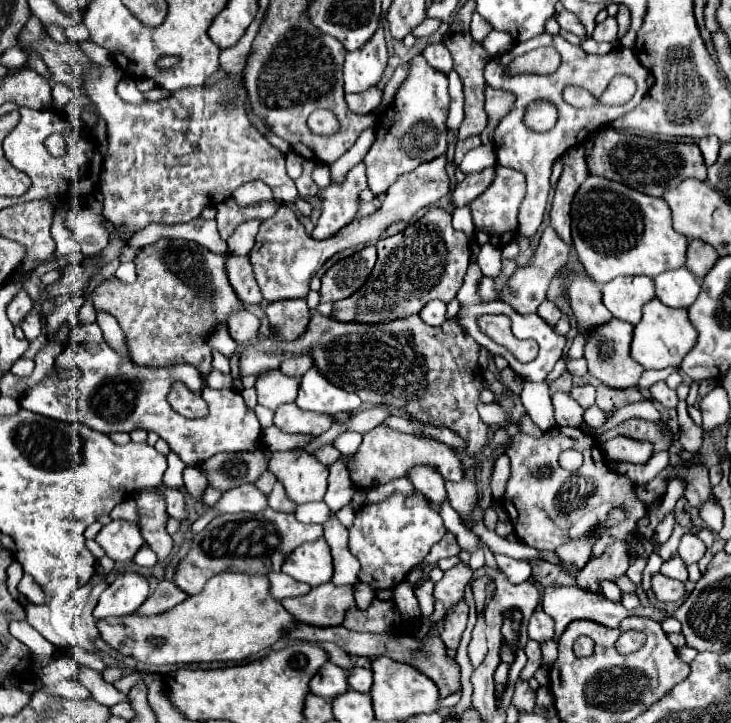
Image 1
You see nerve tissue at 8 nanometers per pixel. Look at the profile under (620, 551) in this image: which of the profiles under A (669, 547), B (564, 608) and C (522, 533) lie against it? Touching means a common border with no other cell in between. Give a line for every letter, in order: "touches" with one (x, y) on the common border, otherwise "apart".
A: apart
B: touches (587, 590)
C: touches (612, 544)

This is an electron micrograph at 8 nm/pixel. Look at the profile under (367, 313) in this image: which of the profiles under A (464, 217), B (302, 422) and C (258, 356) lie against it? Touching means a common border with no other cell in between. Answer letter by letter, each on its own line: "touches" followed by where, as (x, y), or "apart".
A: touches (457, 229)
B: apart
C: touches (374, 322)

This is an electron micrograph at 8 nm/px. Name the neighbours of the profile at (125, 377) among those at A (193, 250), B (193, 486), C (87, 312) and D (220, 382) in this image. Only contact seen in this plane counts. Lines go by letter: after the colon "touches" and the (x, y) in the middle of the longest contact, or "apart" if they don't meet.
A: touches (168, 366)
B: touches (194, 463)
C: touches (86, 324)
D: touches (215, 389)

